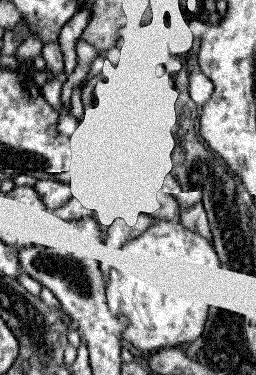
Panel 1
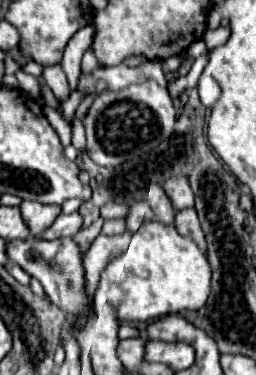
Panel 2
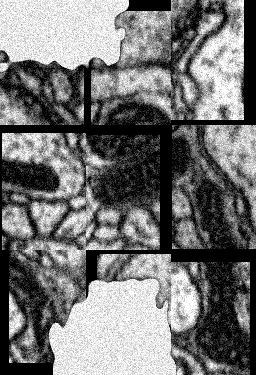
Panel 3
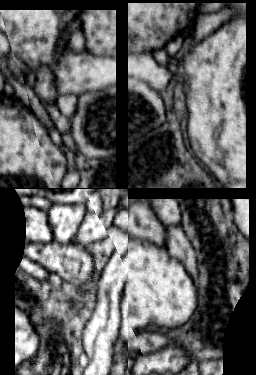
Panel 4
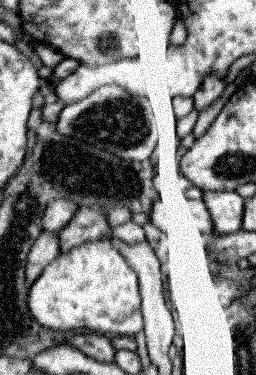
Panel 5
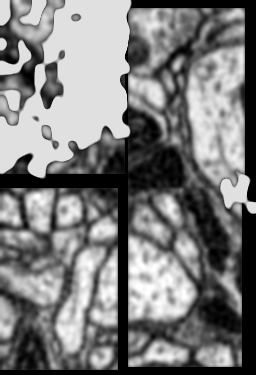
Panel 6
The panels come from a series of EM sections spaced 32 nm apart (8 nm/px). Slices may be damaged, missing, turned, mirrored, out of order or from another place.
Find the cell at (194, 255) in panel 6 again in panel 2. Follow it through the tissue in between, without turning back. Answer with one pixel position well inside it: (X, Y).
(187, 221)

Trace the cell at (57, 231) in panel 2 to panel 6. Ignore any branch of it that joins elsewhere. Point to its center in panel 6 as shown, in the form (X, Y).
(69, 209)

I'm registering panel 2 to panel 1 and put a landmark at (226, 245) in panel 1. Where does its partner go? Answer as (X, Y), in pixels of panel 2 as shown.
(216, 247)

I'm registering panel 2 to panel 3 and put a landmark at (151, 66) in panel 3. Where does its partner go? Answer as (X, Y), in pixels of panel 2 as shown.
(142, 64)

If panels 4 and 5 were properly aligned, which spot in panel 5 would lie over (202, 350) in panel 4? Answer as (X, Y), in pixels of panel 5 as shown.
(23, 350)

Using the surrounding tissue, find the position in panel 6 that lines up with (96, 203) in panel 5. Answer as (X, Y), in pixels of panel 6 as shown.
(135, 194)

